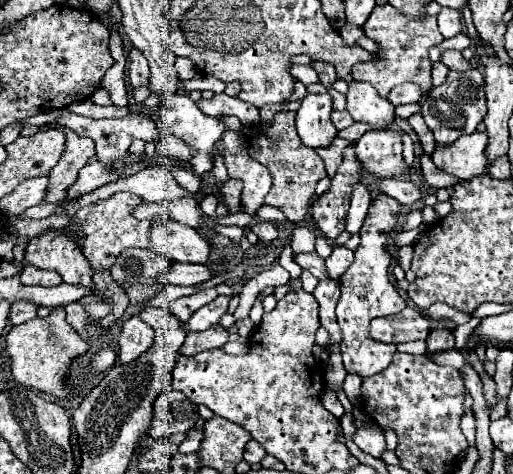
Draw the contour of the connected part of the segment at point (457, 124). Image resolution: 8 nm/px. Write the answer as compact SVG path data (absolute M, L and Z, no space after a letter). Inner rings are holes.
M469 68L465 72L455 72L449 70L445 82L437 88L431 88L429 94L423 96L421 100L421 114L435 134L437 144L451 144L455 142L461 134L471 134L475 132L477 124L483 120L487 114L487 104L485 104L485 78L479 72L479 68Z

